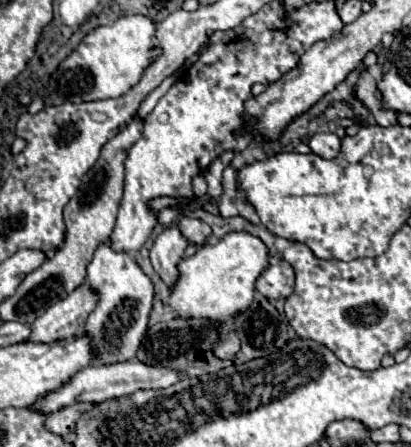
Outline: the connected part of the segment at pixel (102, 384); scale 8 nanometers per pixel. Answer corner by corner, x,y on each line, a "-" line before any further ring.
126,361
126,363
114,363
114,365
94,365
94,367
86,367
86,369
78,371
78,375
74,375
74,379
70,379
70,383
66,383
64,387
60,387
54,393
42,397
32,407
46,411
50,415
50,413
58,411
58,407
66,407
70,403
116,399
116,397
130,395
138,389
170,387
170,383
176,383
180,379
182,379
182,375
178,375
176,371
162,371
162,367
146,367
146,363
138,363
138,361

